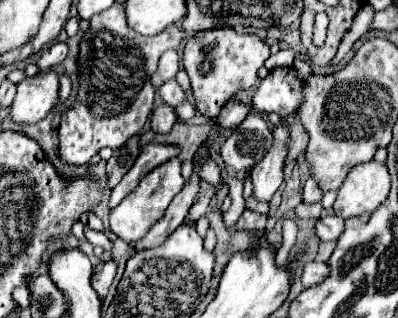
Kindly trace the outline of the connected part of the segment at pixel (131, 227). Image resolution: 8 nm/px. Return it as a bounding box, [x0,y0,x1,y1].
[110,158,184,242]

